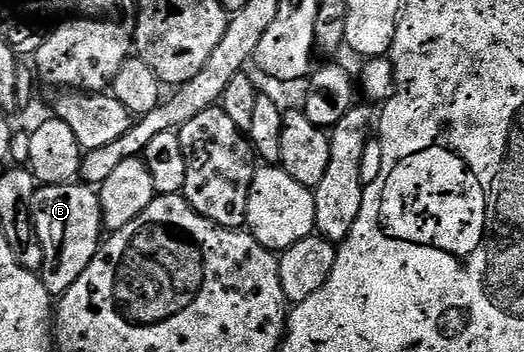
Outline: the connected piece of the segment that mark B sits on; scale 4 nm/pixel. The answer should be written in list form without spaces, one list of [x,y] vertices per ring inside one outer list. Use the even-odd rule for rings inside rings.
[[[69,183],[67,185],[40,185],[32,200],[32,226],[38,235],[38,243],[42,243],[42,267],[38,274],[46,291],[53,295],[62,295],[72,286],[74,279],[90,267],[96,252],[100,250],[102,236],[105,232],[100,206],[100,194],[93,186],[83,183]]]

